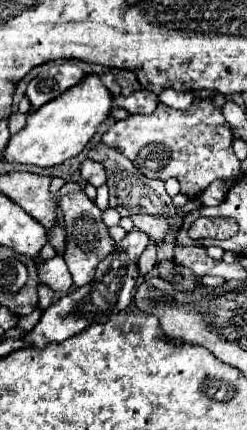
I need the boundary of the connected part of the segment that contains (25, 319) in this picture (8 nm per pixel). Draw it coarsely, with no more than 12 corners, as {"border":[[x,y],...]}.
{"border":[[34,310],[28,316],[20,316],[18,326],[32,330],[42,316],[42,310]]}

